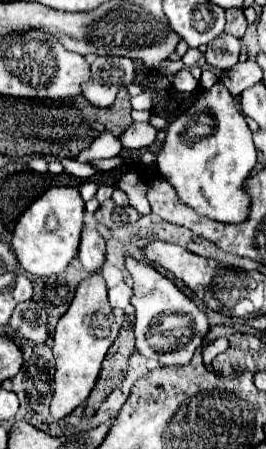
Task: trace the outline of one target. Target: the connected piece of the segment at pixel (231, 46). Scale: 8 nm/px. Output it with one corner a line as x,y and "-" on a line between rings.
220,34
220,38
216,38
216,42
208,44
204,58
210,66
228,70
234,64
238,64
238,54
240,54
240,40
232,38
230,34

